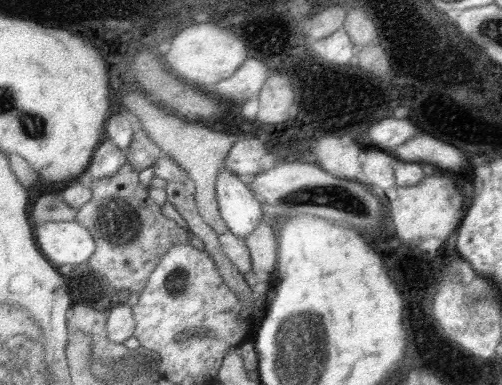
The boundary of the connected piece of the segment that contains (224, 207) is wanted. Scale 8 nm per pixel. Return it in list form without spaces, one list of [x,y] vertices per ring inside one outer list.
[[[226,165],[220,169],[216,181],[218,209],[226,229],[242,241],[264,219],[262,205],[252,195],[254,193],[250,191],[250,187],[244,181],[240,181],[232,171],[228,171]]]

